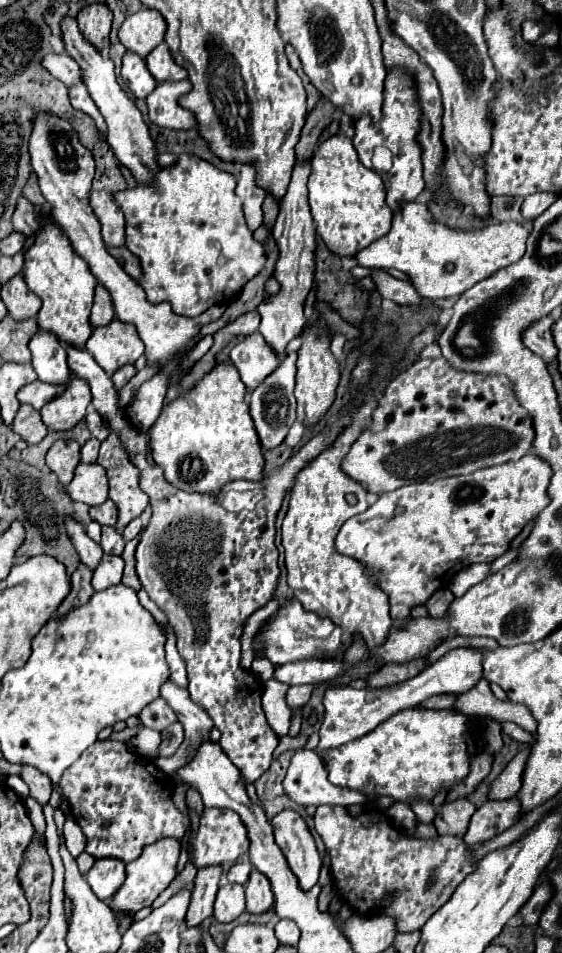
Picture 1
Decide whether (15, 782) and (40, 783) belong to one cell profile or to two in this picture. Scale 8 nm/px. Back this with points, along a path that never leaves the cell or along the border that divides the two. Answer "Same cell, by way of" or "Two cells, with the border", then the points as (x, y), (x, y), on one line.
Two cells, with the border (21, 776), (22, 780), (24, 780), (24, 782), (26, 782), (26, 784), (28, 785), (28, 788), (30, 788), (29, 797)

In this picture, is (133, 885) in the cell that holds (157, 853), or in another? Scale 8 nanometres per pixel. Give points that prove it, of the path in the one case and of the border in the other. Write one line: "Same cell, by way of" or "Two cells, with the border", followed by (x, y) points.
Same cell, by way of (142, 870)

